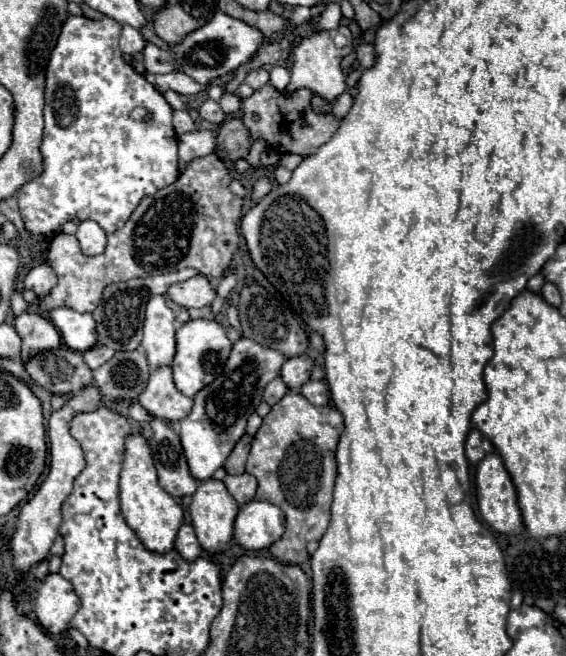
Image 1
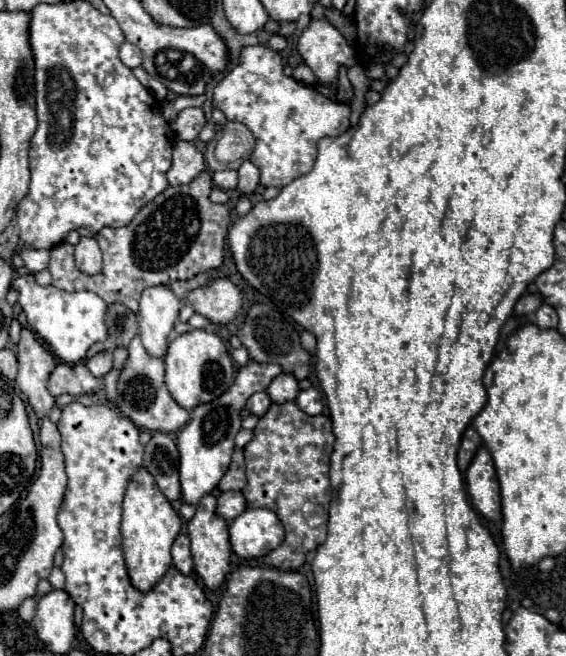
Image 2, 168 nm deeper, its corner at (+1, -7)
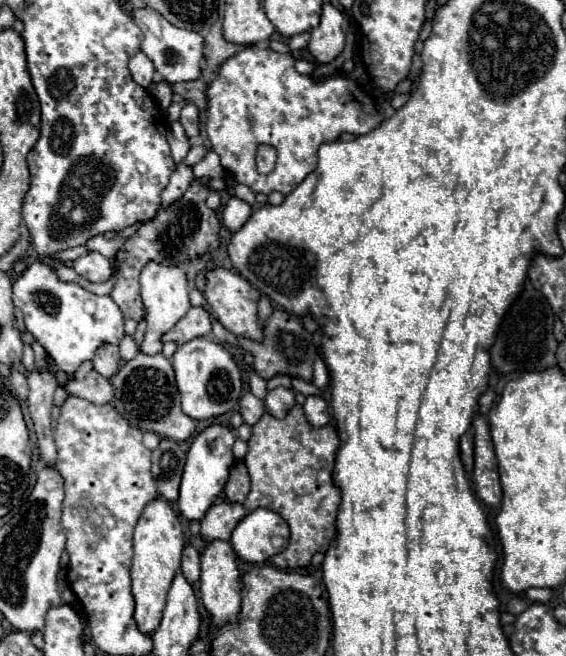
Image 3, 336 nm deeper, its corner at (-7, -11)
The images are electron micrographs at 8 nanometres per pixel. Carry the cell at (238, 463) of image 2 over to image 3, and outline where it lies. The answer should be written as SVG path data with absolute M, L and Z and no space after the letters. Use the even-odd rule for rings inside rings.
M243 461L233 465L229 481L225 485L225 493L227 493L227 499L231 503L243 503L245 501L245 497L249 493L249 475L247 475Z

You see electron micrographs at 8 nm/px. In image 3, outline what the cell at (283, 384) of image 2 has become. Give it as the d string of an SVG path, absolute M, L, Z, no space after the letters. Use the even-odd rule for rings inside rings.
M285 387L271 389L263 399L263 403L269 415L273 415L275 419L283 419L289 413L289 409L295 405L293 389L285 389Z

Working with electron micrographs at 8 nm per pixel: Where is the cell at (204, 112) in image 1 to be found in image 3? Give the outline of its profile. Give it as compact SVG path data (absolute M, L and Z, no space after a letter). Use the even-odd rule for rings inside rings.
M187 103L183 109L181 109L181 117L179 117L187 137L197 137L199 135L199 111L195 105Z

